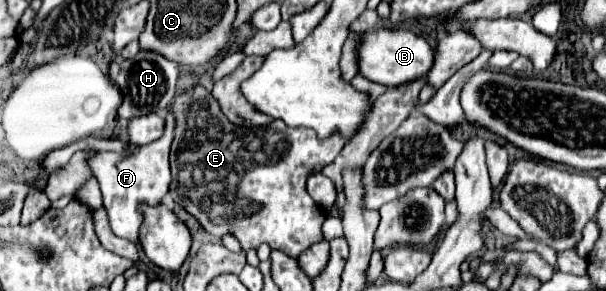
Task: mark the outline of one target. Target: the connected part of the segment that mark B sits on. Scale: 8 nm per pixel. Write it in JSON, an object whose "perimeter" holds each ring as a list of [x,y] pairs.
{"perimeter":[[[379,27],[363,35],[363,43],[359,49],[359,73],[375,83],[387,87],[401,87],[413,79],[427,77],[429,69],[433,67],[433,53],[433,47],[409,29]]]}

